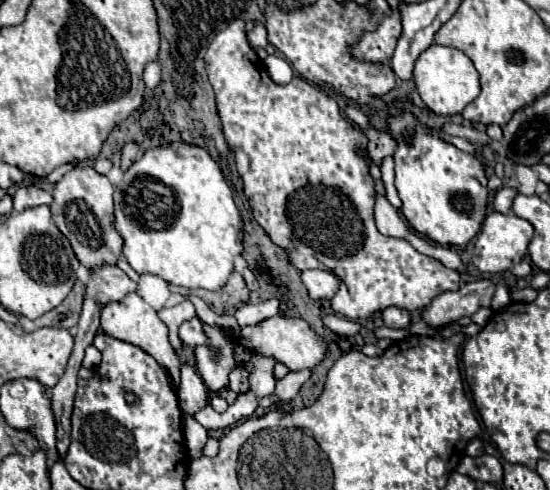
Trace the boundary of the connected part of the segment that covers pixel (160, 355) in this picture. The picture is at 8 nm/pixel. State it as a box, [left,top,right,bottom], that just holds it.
[101,293,181,383]

